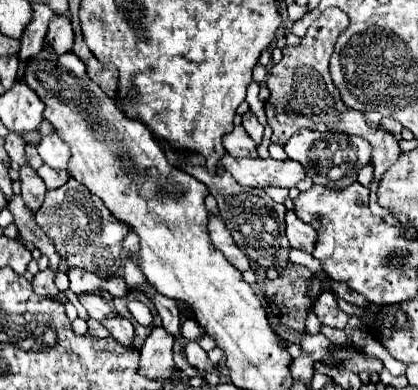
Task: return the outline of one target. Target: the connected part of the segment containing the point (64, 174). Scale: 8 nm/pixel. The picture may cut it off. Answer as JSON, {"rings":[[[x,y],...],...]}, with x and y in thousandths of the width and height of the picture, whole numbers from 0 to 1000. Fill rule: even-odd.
{"rings":[[[112,423],[93,428],[89,444],[108,464],[112,485],[136,485],[136,479],[156,474],[165,464],[165,454],[170,454],[165,438],[156,438],[156,433],[127,433],[127,428],[112,428]]]}

